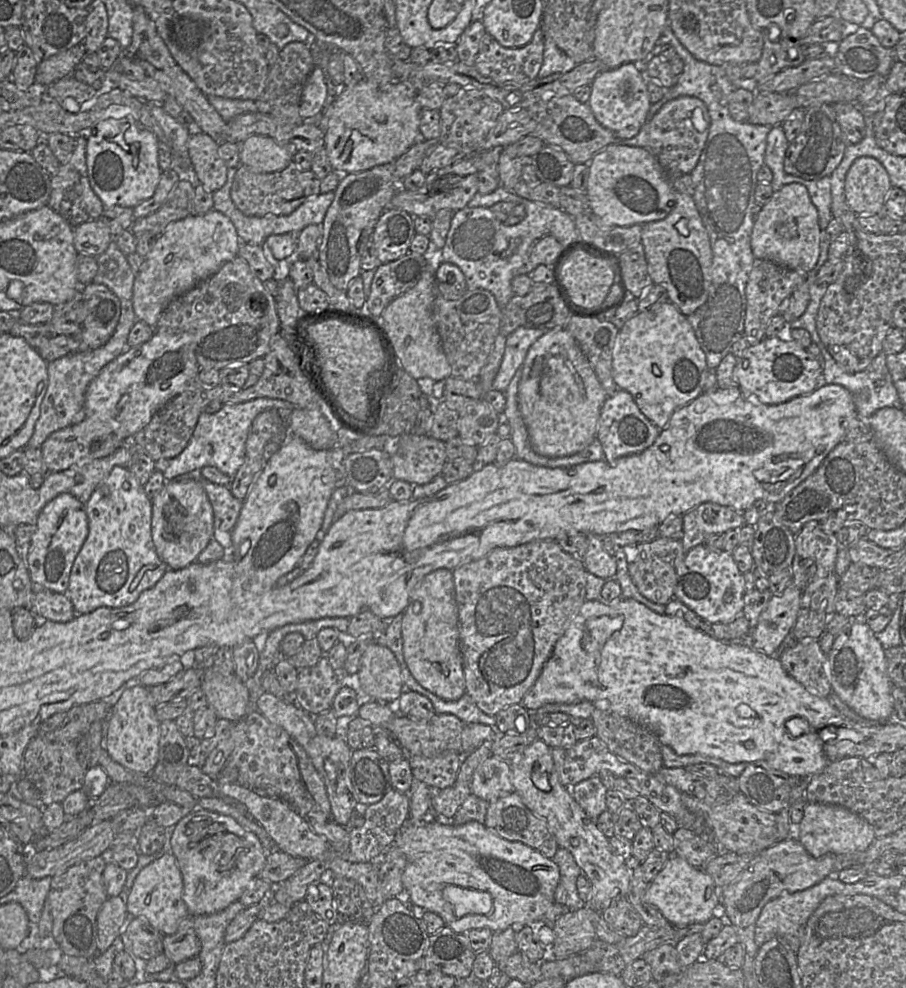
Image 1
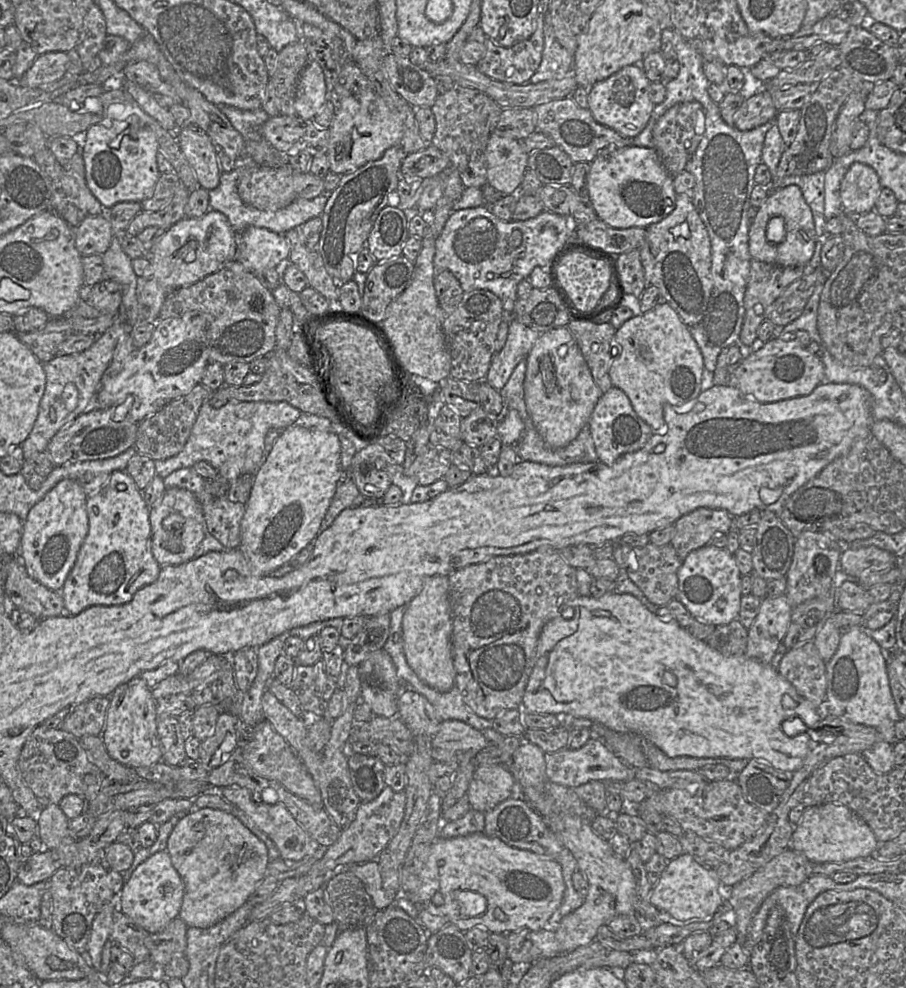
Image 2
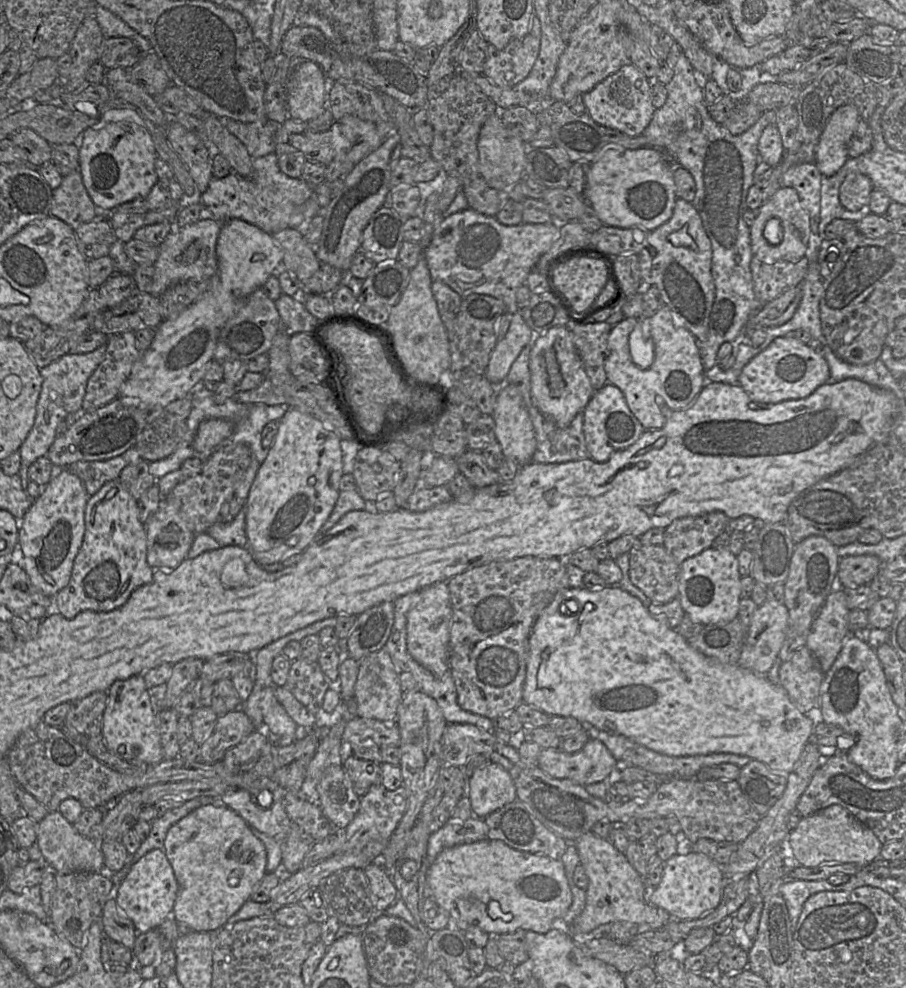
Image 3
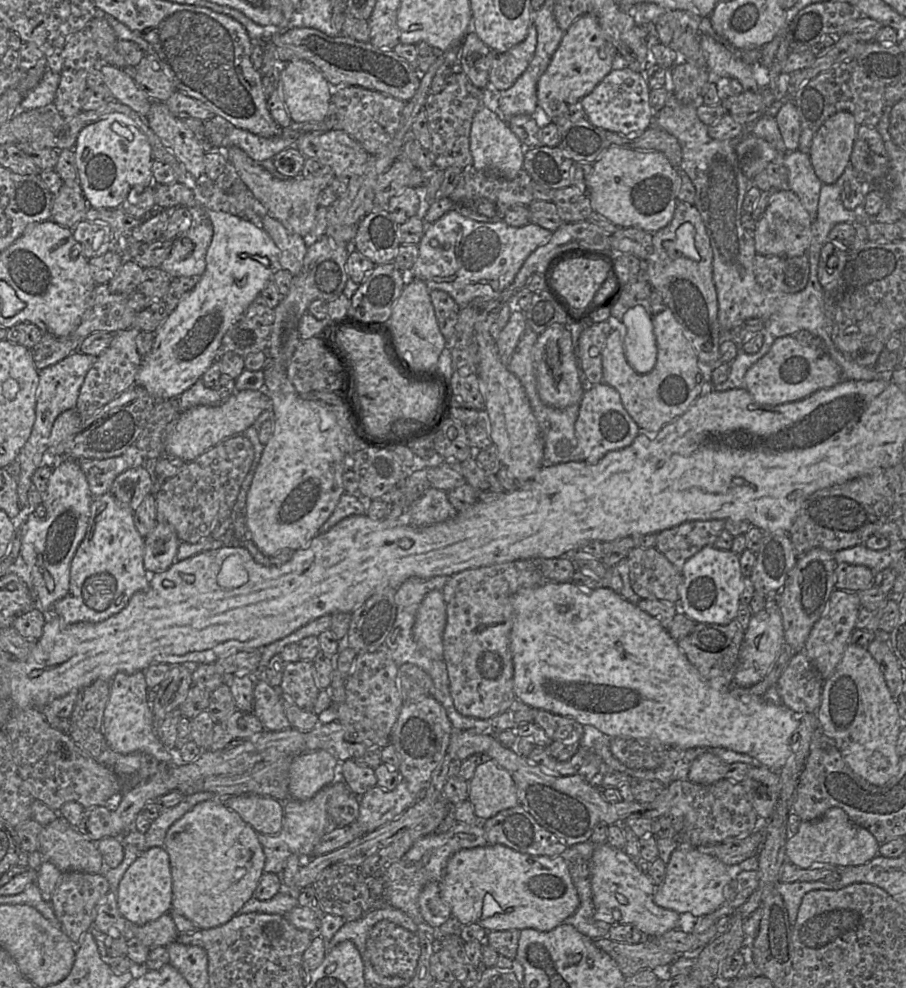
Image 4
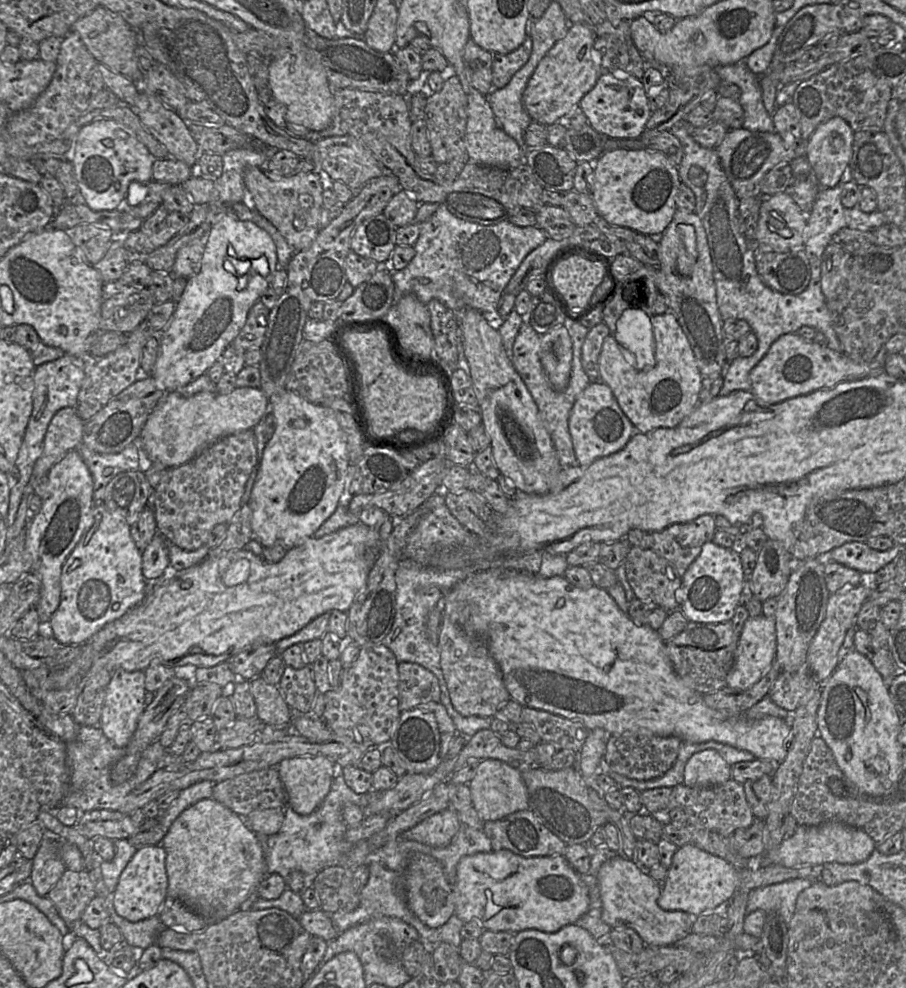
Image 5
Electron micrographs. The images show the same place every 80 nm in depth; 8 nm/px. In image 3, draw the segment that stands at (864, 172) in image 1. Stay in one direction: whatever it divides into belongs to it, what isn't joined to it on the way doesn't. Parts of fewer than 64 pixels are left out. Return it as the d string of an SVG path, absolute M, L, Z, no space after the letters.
M851 172L840 186L840 202L849 211L867 210L873 189L871 180L866 175Z

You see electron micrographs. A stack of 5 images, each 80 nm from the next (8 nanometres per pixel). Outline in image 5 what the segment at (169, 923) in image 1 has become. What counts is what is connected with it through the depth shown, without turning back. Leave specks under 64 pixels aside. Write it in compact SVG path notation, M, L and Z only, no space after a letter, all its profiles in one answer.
M161 844L137 850L122 871L112 895L113 906L118 916L132 923L157 916L167 897L168 878L165 861L166 851Z

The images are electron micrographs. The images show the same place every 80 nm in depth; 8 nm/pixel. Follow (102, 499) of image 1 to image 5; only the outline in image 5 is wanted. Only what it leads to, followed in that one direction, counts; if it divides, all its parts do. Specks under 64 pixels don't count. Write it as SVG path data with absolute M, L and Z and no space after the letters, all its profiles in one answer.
M97 501L93 508L93 521L72 550L62 567L61 600L50 619L50 634L61 644L81 645L106 624L122 617L140 603L147 593L147 580L143 577L142 552L131 537L131 526L123 518L112 514L104 503Z

